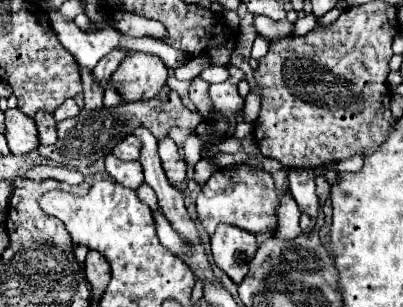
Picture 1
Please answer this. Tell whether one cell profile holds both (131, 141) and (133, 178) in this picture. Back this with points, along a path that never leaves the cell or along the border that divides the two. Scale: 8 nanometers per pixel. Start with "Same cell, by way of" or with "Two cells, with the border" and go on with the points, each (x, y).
Two cells, with the border (112, 153), (114, 154), (114, 156), (120, 158), (120, 160), (139, 161)

